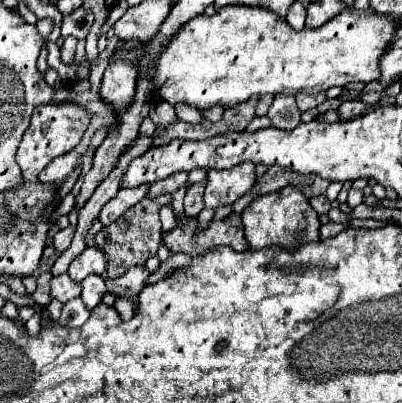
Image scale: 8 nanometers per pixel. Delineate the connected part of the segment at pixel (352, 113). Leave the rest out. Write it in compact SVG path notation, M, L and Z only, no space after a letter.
M346 100L340 108L338 108L338 114L340 114L340 120L342 122L348 122L352 118L358 118L366 112L366 104L360 102L360 100Z

